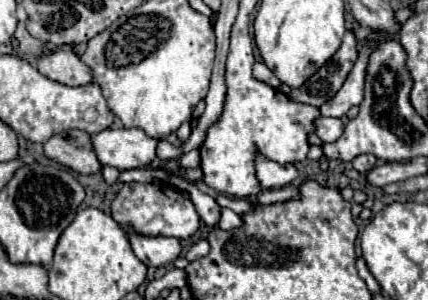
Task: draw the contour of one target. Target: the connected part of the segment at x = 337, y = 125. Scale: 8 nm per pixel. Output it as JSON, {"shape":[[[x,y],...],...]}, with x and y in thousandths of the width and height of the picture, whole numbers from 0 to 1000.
{"shape":[[[736,393],[736,447],[755,467],[755,473],[783,473],[797,447],[801,447],[801,400],[792,393]]]}

